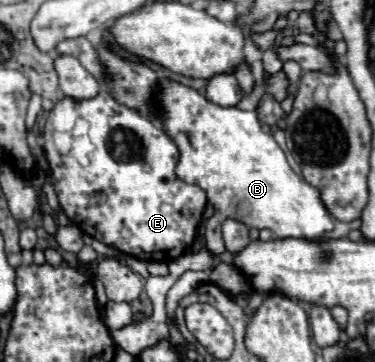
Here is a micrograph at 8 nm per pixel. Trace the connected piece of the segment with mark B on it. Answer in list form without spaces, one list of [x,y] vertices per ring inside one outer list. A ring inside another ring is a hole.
[[[170,79],[160,81],[160,107],[164,107],[164,119],[160,119],[164,131],[178,145],[180,151],[176,177],[180,177],[186,183],[194,183],[202,187],[208,195],[208,201],[214,207],[214,215],[204,223],[206,247],[212,253],[220,255],[226,250],[220,241],[220,225],[224,219],[236,219],[256,229],[270,229],[276,233],[278,239],[286,239],[286,237],[322,239],[324,233],[334,227],[334,219],[322,205],[318,189],[308,185],[290,169],[284,151],[274,141],[274,137],[262,129],[256,111],[242,111],[238,107],[214,105],[196,89]]]

